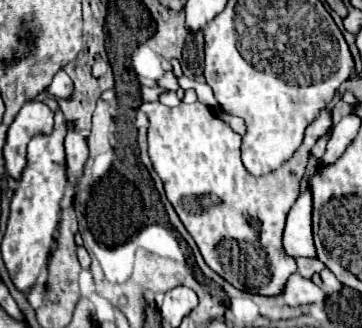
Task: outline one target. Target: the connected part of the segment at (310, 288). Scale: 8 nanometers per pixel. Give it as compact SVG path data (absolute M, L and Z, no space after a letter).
M292 274L282 298L288 306L304 306L304 304L314 304L314 302L326 302L328 294L322 288L318 288L312 280L300 274Z

